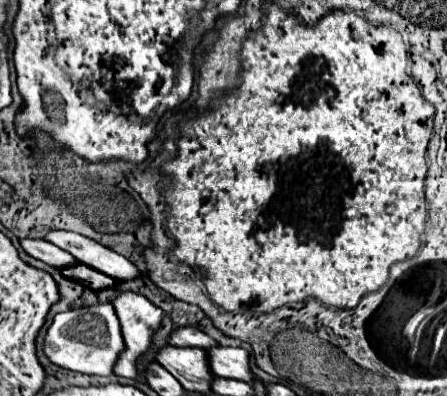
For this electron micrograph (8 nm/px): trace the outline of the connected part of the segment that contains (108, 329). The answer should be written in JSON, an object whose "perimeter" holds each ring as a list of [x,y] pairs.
{"perimeter":[[[109,303],[69,309],[53,317],[53,323],[49,325],[45,335],[43,353],[53,365],[61,369],[85,375],[111,375],[113,365],[125,345],[119,329],[121,329],[119,319]]]}

